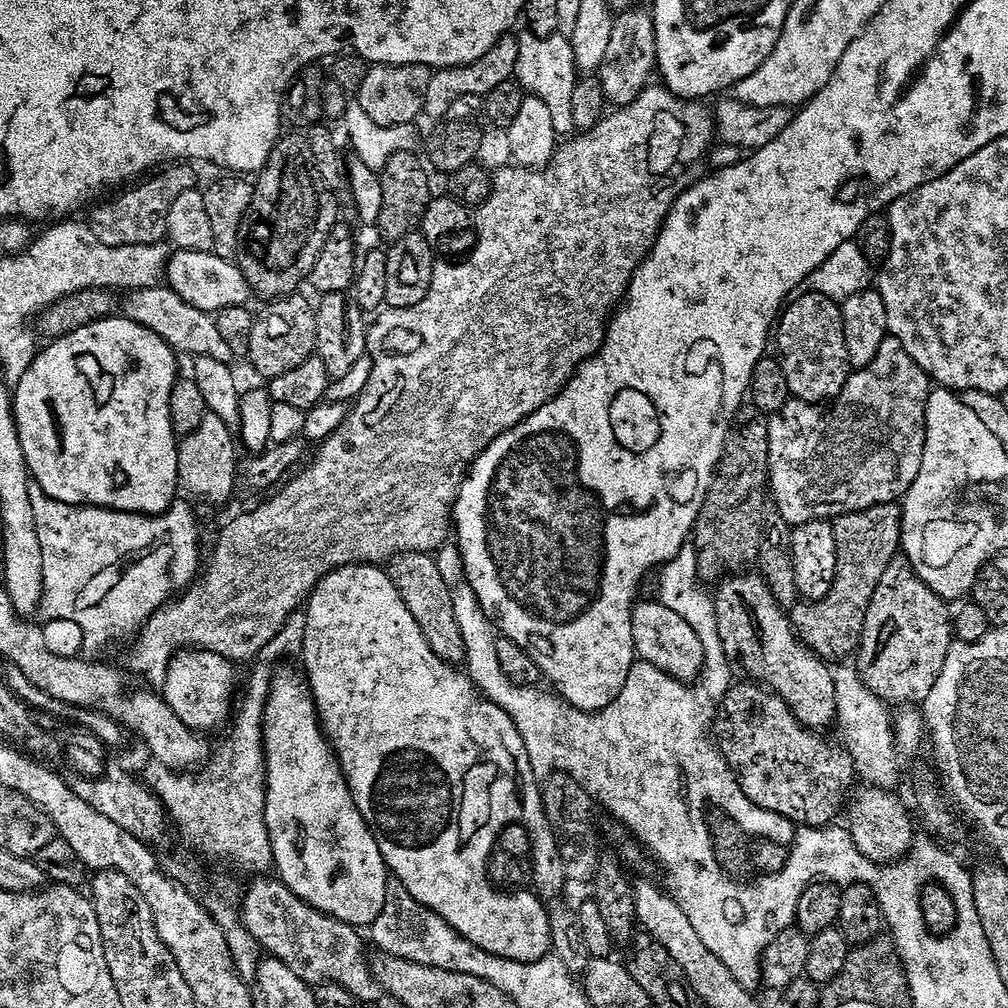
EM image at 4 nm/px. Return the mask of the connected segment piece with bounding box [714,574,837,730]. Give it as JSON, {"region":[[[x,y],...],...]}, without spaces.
{"region":[[[732,574],[719,581],[720,589],[714,592],[718,634],[725,646],[725,653],[732,662],[738,662],[749,672],[753,681],[767,686],[795,716],[804,728],[825,730],[837,723],[836,719],[836,691],[832,678],[833,669],[827,668],[825,661],[810,651],[796,634],[792,627],[789,613],[780,609],[781,601],[771,592],[766,580],[759,574]]]}

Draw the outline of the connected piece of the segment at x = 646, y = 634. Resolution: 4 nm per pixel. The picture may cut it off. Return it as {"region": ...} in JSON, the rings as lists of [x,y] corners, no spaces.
{"region":[[[652,598],[645,604],[637,603],[632,609],[632,629],[637,657],[645,664],[658,666],[678,680],[691,681],[692,675],[704,667],[704,652],[698,634],[691,628],[685,618],[680,617],[669,607],[661,604],[659,599]]]}

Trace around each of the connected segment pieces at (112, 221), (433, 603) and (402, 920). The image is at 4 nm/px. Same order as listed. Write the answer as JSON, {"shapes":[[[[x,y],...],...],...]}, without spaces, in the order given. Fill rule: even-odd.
{"shapes":[[[[188,162],[173,163],[157,171],[155,173],[157,176],[153,180],[148,180],[137,188],[129,187],[124,190],[129,192],[122,193],[117,200],[112,200],[101,208],[93,207],[90,227],[94,230],[94,238],[98,238],[98,242],[106,242],[106,246],[141,248],[147,244],[161,243],[168,234],[170,206],[174,206],[174,201],[182,198],[182,194],[193,191],[197,187],[196,172],[192,168],[195,167]]],[[[401,552],[391,557],[391,564],[390,575],[394,586],[398,590],[402,602],[406,602],[406,610],[410,610],[410,614],[414,614],[414,618],[418,622],[426,642],[434,650],[434,654],[438,654],[438,658],[442,658],[447,664],[453,666],[463,665],[464,643],[462,642],[462,634],[458,630],[458,618],[454,618],[454,602],[450,598],[450,586],[446,586],[435,559],[427,552]]],[[[398,882],[389,883],[382,914],[378,914],[370,926],[371,932],[372,940],[380,947],[377,949],[381,953],[438,970],[450,970],[454,974],[466,974],[483,980],[490,976],[493,986],[506,998],[516,992],[516,988],[524,988],[524,968],[536,968],[534,963],[522,963],[516,972],[512,972],[512,960],[500,958],[471,944],[434,910],[419,904]],[[488,964],[492,964],[492,973],[488,973]],[[512,976],[516,976],[516,980],[512,980]]]]}

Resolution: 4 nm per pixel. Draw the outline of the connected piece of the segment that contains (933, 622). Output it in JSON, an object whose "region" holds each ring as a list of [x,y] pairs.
{"region":[[[907,559],[891,560],[868,603],[864,633],[854,656],[854,667],[862,682],[889,705],[915,705],[930,694],[953,643],[949,605],[918,578]]]}

